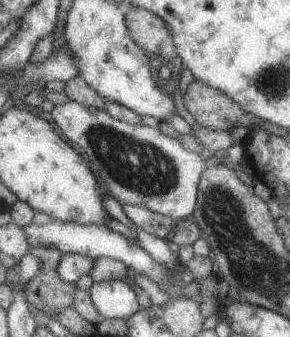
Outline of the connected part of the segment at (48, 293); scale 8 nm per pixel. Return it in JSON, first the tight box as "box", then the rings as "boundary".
{"box":[26,245,76,316],"boundary":[[[38,245],[31,249],[34,257],[39,258],[42,270],[26,284],[27,300],[35,308],[52,316],[64,307],[73,307],[76,283],[66,282],[59,274],[63,252],[56,247]]]}

